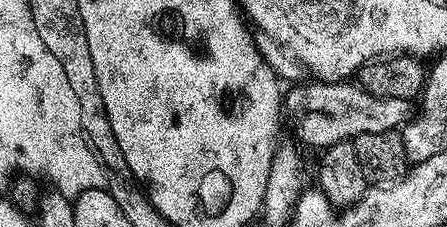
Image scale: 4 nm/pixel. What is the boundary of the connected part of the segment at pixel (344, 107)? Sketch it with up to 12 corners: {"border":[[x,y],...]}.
{"border":[[299,82],[285,116],[311,148],[402,129],[412,101]]}

